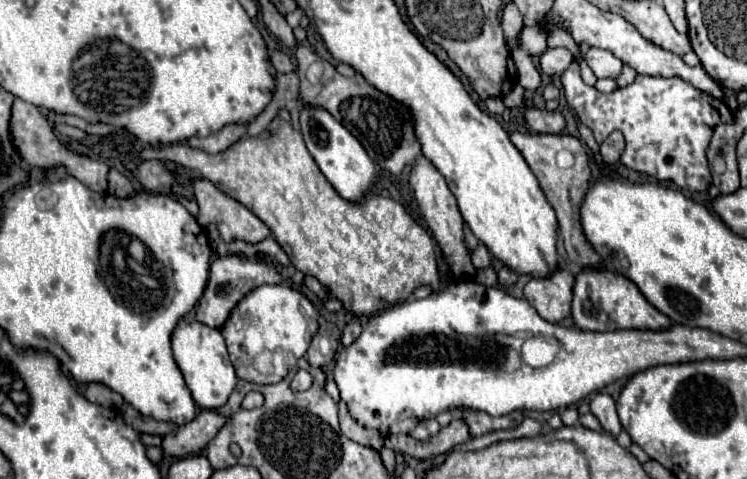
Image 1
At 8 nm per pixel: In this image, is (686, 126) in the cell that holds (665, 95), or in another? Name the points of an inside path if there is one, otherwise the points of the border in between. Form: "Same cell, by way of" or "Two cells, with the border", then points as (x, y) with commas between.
Same cell, by way of (680, 110), (682, 121)

